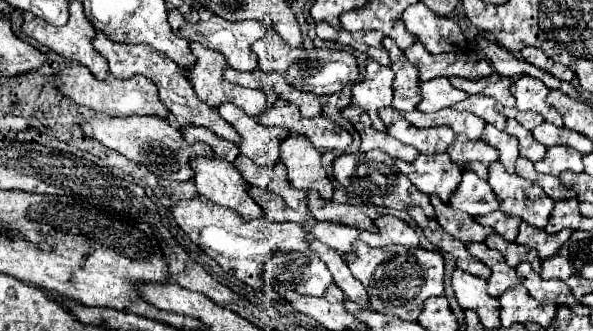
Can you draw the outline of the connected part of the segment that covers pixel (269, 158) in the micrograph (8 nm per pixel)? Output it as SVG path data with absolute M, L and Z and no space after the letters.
M222 104L218 114L242 136L238 148L244 156L254 160L258 166L274 166L280 162L280 144L286 136L290 136L288 130L278 126L262 126L262 122L250 118L232 104Z

